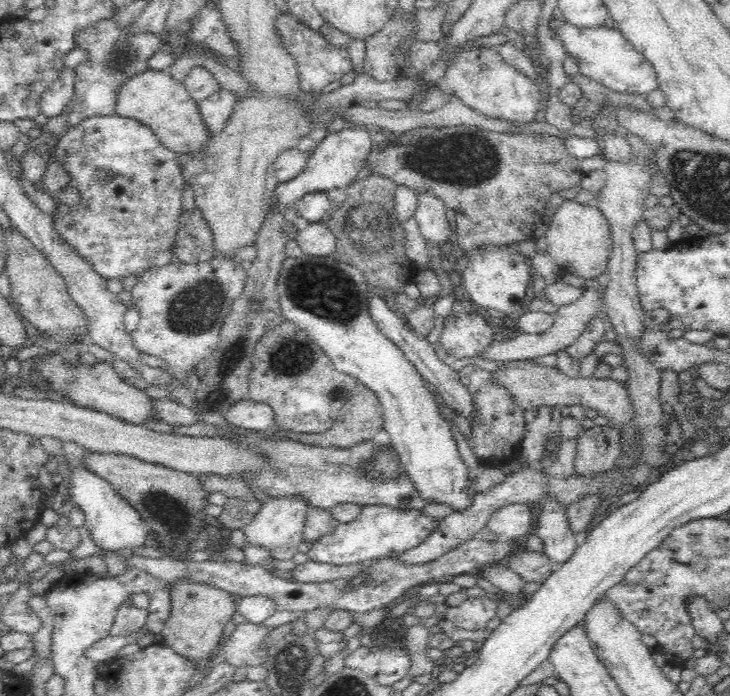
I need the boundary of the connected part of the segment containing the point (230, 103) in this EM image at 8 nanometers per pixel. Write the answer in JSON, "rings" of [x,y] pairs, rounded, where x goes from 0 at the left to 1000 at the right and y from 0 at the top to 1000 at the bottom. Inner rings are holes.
{"rings":[[[304,128],[273,151],[274,165],[282,178],[288,198],[295,198],[304,191],[304,187],[308,187],[310,178],[321,162],[323,147],[323,138]]]}

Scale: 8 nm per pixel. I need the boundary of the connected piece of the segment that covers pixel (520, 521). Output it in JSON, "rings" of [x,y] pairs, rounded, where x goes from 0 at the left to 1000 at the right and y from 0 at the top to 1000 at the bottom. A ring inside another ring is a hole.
{"rings":[[[719,724],[688,727],[673,739],[667,750],[668,761],[696,777],[730,767],[733,754],[726,731],[727,727]]]}

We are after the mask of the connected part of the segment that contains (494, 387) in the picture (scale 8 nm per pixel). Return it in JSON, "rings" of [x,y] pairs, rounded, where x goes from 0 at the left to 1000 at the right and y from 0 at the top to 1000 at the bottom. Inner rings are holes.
{"rings":[[[641,524],[627,534],[630,550],[641,559],[648,575],[648,599],[642,606],[644,625],[640,626],[641,644],[647,647],[649,655],[656,661],[660,670],[668,670],[674,672],[682,672],[685,667],[693,667],[699,658],[707,658],[711,655],[711,642],[718,629],[719,611],[718,605],[718,588],[710,585],[701,573],[700,565],[682,549],[677,547],[677,539],[666,530],[659,530],[652,524]]]}

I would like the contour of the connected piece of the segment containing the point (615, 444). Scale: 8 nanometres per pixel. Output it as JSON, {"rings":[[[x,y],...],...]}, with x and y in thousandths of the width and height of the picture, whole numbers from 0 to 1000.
{"rings":[[[836,609],[814,611],[797,618],[785,641],[789,642],[788,681],[811,684],[830,678],[841,672],[849,657],[849,619]]]}

